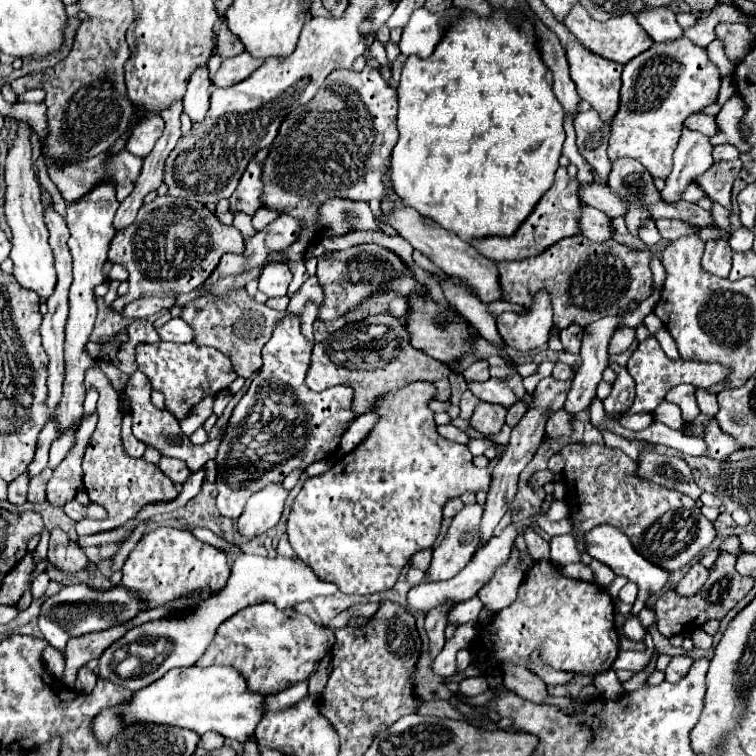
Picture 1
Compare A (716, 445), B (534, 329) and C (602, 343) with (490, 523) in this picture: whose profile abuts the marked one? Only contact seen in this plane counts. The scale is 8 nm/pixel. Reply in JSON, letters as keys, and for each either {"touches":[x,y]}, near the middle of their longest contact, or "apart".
{"A":"apart","B":"apart","C":{"touches":[567,393]}}

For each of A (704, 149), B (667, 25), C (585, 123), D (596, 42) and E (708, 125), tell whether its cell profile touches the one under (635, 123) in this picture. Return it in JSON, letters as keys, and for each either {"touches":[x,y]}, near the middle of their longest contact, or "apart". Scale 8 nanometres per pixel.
{"A":{"touches":[673,153]},"B":{"touches":[669,41]},"C":{"touches":[607,146]},"D":{"touches":[639,54]},"E":{"touches":[689,115]}}

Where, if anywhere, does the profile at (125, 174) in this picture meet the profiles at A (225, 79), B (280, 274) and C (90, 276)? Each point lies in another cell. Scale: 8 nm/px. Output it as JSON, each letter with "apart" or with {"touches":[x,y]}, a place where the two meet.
{"A":"apart","B":"apart","C":{"touches":[94,184]}}

